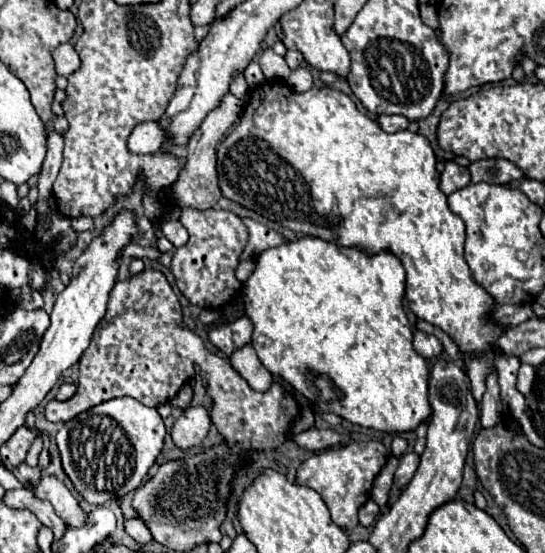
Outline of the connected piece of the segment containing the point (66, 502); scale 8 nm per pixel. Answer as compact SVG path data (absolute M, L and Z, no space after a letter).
M47 475L41 477L41 481L35 485L33 489L35 497L49 501L57 515L69 525L69 527L83 527L87 523L87 513L81 509L79 499L65 487L65 483L61 479L57 479L55 475Z

